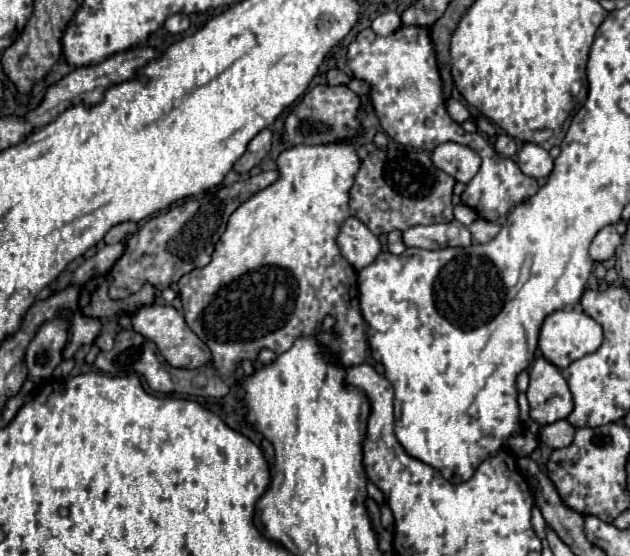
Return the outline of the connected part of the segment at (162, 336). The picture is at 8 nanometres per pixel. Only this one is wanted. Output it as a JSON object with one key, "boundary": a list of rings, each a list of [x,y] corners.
{"boundary":[[[155,303],[143,305],[131,315],[131,325],[145,339],[151,339],[159,347],[159,353],[173,367],[199,367],[211,361],[209,347],[187,327],[183,315],[171,305],[155,305]]]}

